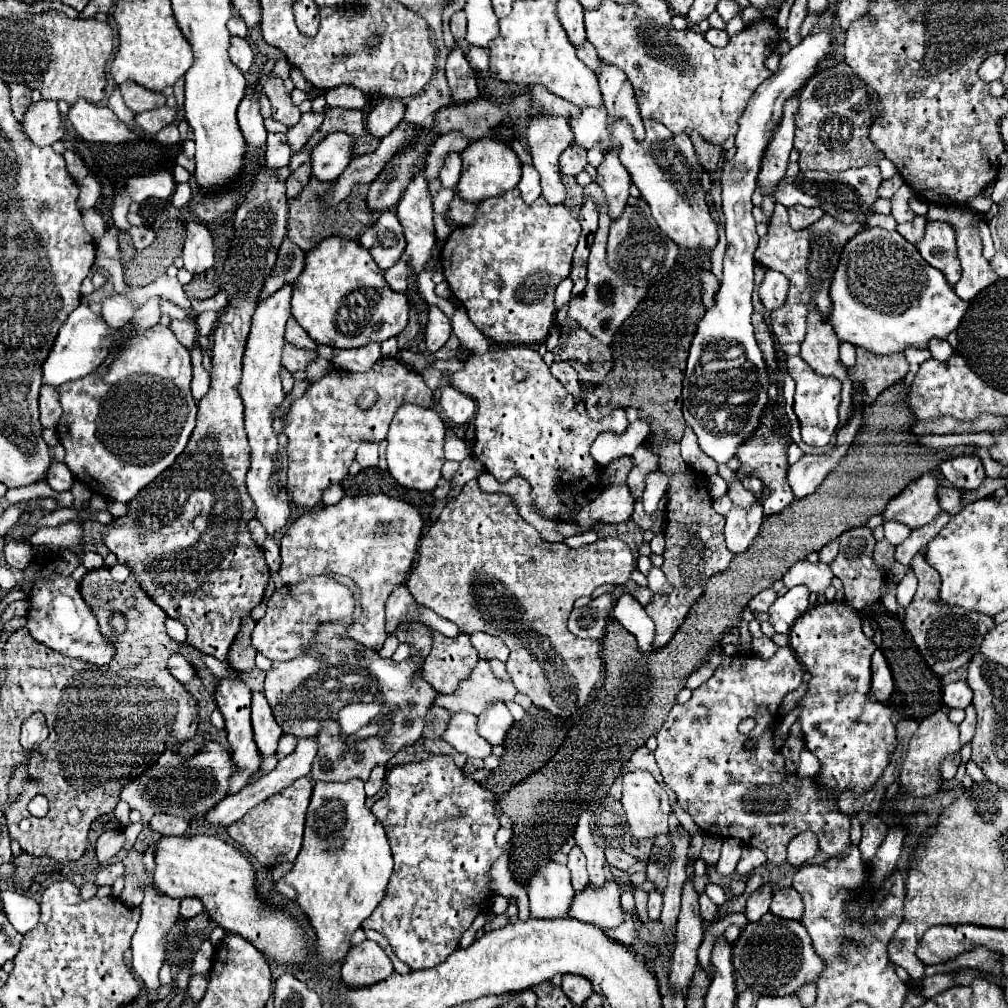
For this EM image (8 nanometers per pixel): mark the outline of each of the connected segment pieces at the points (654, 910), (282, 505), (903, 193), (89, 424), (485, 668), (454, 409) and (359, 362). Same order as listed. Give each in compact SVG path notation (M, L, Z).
M650 891L650 899L648 899L648 917L652 921L660 919L660 911L662 911L662 895L658 891Z
M284 285L274 295L262 299L252 315L252 329L248 335L244 361L242 361L242 379L238 393L244 401L244 423L250 441L252 465L248 471L248 493L256 503L256 519L266 527L270 535L280 531L290 517L290 497L286 491L286 471L288 455L276 441L272 431L272 411L282 403L284 391L280 383L280 351L284 345L284 325L292 315L292 285Z
M902 185L896 195L892 197L892 215L896 219L896 223L906 223L906 221L914 221L916 213L908 207L908 199L912 197L914 193L910 191L910 187Z
M162 323L140 333L136 333L132 325L124 325L120 329L110 329L110 335L118 351L106 371L102 375L90 373L58 387L62 405L58 439L66 449L66 465L76 479L84 481L96 495L130 503L148 483L174 463L194 431L196 401L190 393L192 365L188 349L180 345L172 329Z
M480 661L468 679L462 679L458 689L450 695L438 693L434 697L434 705L448 709L450 713L456 713L460 709L466 709L472 715L480 715L490 701L508 701L514 699L516 687L510 681L502 681L494 677L490 671L488 661Z
M446 385L442 387L440 391L440 405L444 409L444 413L448 415L448 419L456 425L462 425L462 423L468 423L476 411L476 405L474 405L474 399L470 399L468 395L460 393L458 389Z
M370 343L360 349L334 349L332 365L346 371L368 371L380 357L380 345Z

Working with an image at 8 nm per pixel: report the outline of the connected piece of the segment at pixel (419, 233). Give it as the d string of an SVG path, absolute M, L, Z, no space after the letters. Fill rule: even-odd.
M422 169L416 171L414 179L410 181L410 187L406 187L398 207L396 207L396 217L400 221L400 225L404 227L404 237L406 237L406 259L408 259L408 267L410 271L418 277L426 263L432 259L432 249L434 249L434 243L436 243L436 235L434 235L434 223L432 223L432 217L434 217L434 211L432 211L432 197L430 197L430 191L428 191L428 185L426 185L426 179L422 179Z

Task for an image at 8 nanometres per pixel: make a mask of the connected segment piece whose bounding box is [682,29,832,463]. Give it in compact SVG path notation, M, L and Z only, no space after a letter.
M822 29L820 33L812 33L812 35L804 37L800 45L796 45L786 55L782 55L778 73L774 73L770 79L766 79L766 83L762 83L762 87L758 87L758 91L752 95L742 119L740 119L740 129L736 133L738 153L734 155L734 159L730 159L722 165L722 173L720 173L722 207L724 207L724 229L726 229L726 239L728 239L726 257L724 257L724 277L722 277L720 289L714 297L714 305L710 309L706 309L706 313L700 319L698 329L694 333L690 353L688 353L688 367L686 367L686 375L684 375L684 395L682 395L684 397L684 405L682 405L684 419L698 435L700 449L708 457L712 457L716 463L728 463L728 459L736 455L736 447L740 443L744 443L754 433L754 427L758 427L758 419L768 403L768 371L766 371L766 363L762 359L762 353L758 349L758 343L754 339L754 329L750 323L754 267L756 267L754 251L760 241L760 237L756 233L756 221L752 217L750 197L756 189L756 179L758 179L764 151L782 121L784 103L804 89L808 79L824 65L826 59L830 59L830 55L832 55L832 31L830 29Z

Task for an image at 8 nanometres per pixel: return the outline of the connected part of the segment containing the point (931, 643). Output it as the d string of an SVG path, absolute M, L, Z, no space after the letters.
M918 553L910 563L918 577L918 591L912 603L904 609L904 625L910 631L918 651L936 675L948 675L970 663L976 651L980 651L980 639L986 631L996 627L992 617L968 611L964 607L946 605L940 601L940 575L926 563L924 555Z

